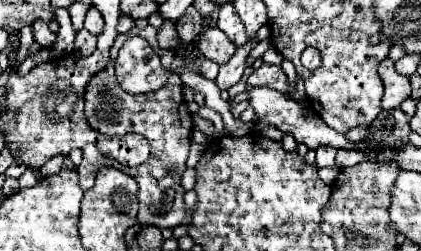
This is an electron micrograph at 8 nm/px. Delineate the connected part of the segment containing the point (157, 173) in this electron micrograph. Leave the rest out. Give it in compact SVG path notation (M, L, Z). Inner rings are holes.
M148 27L148 29L130 29L126 35L118 35L112 49L110 49L110 65L102 71L98 71L98 75L94 75L90 79L90 83L86 85L86 97L84 97L84 113L86 113L86 121L90 121L90 127L98 133L140 133L150 141L150 157L146 163L142 163L142 167L134 167L128 169L126 173L132 175L138 181L138 201L140 201L140 211L138 211L138 223L140 225L154 225L154 227L176 227L180 225L180 221L184 219L184 189L180 185L180 175L182 169L186 169L186 157L188 157L188 149L190 149L190 141L182 141L182 129L178 129L178 125L174 125L174 121L190 121L190 133L192 133L192 115L188 113L184 99L182 99L182 81L176 73L172 73L166 81L164 87L160 87L156 93L144 93L144 95L130 95L126 93L120 83L116 83L116 75L114 75L114 59L118 49L122 47L124 41L128 37L144 37L148 41L148 45L152 47L152 51L156 55L164 55L166 57L166 69L170 69L170 63L174 59L172 51L162 51L158 47L156 41L156 29ZM172 187L176 191L176 201L172 205L172 209L166 215L154 215L152 209L160 205L160 197L164 193L164 189Z

